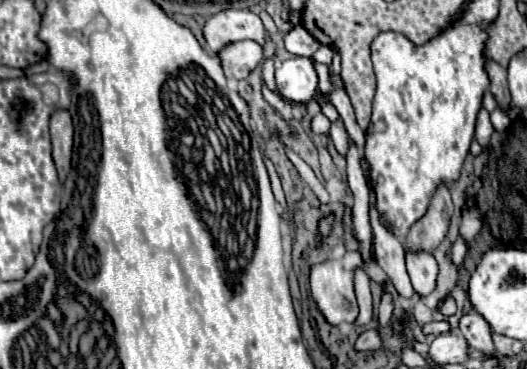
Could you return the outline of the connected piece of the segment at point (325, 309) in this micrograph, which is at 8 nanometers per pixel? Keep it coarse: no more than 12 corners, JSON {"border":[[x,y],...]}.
{"border":[[360,252],[310,268],[310,292],[328,324],[354,324],[352,276]]}

